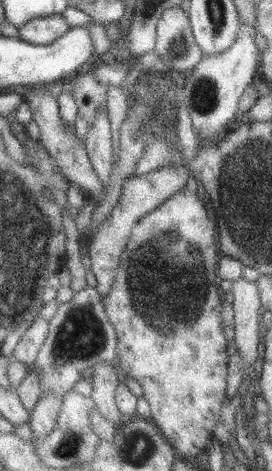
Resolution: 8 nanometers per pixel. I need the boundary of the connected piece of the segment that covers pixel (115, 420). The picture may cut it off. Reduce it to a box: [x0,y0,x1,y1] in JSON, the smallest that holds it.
[92,363,123,427]

